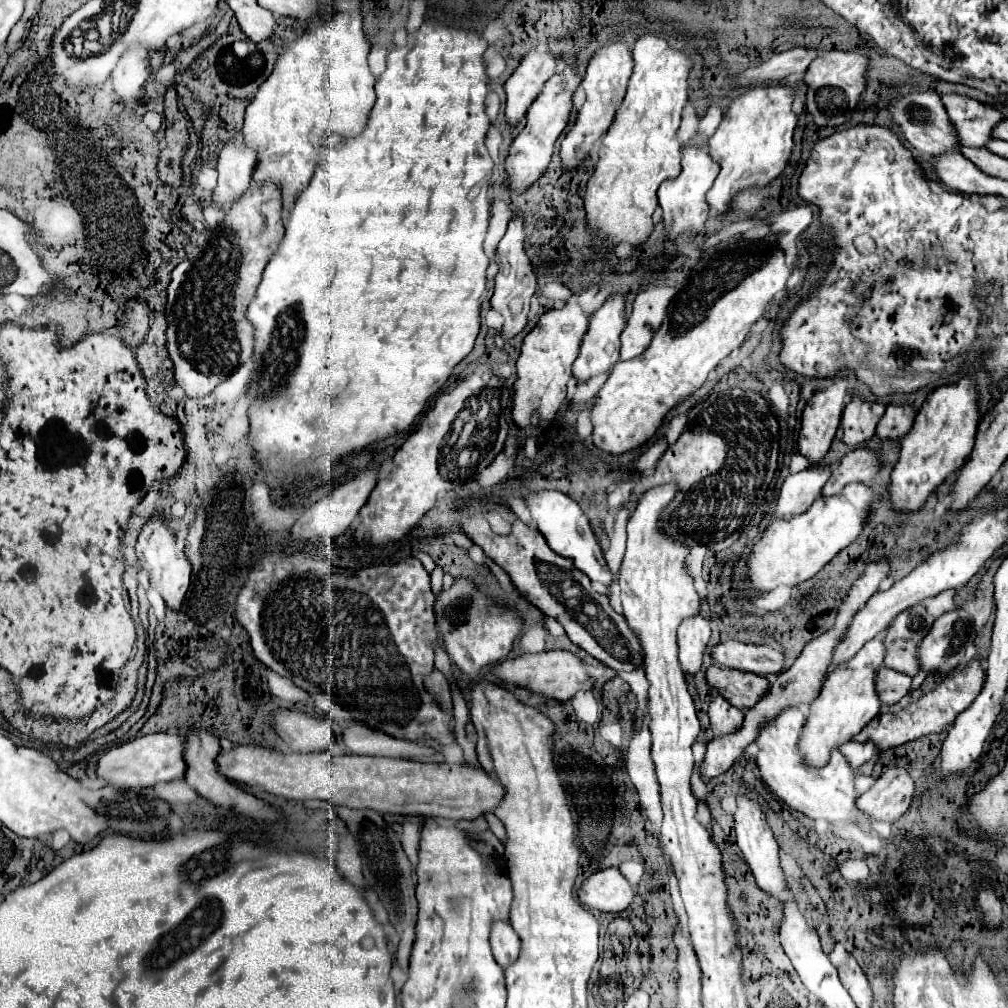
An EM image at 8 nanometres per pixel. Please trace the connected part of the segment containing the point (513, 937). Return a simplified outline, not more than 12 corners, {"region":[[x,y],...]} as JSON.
{"region":[[493,924],[491,948],[501,968],[519,960],[511,924]]}

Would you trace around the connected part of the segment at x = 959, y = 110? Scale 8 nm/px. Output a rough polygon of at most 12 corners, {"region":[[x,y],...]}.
{"region":[[943,94],[963,146],[983,146],[1003,116],[987,104]]}

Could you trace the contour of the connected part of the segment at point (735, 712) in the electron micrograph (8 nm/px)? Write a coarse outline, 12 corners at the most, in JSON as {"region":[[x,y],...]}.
{"region":[[721,694],[709,704],[711,726],[729,734],[741,726],[743,710]]}

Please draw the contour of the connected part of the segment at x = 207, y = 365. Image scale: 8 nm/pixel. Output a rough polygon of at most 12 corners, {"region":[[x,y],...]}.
{"region":[[251,182],[171,274],[177,386],[253,356],[247,308],[281,240],[281,186]]}

